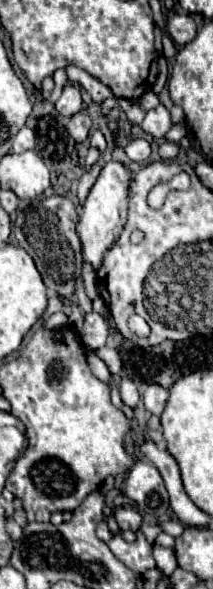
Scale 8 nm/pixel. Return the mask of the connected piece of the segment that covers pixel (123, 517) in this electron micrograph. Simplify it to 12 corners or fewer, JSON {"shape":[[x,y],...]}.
{"shape":[[130,506],[116,508],[120,530],[136,532],[142,516]]}

